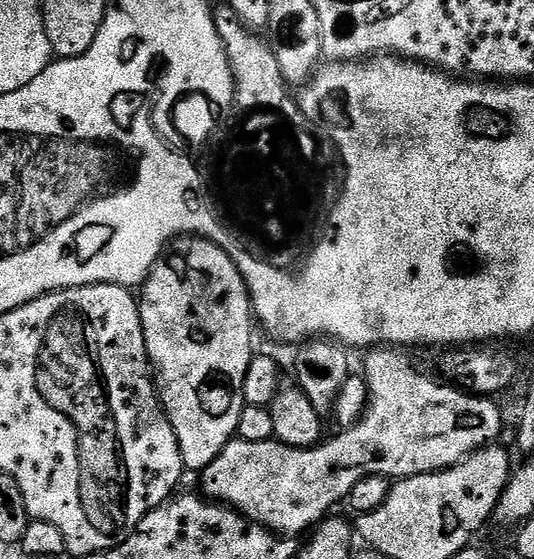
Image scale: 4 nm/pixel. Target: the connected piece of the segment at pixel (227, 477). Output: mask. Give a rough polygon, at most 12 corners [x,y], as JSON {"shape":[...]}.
{"shape":[[365,355],[359,423],[306,449],[233,438],[203,494],[281,537],[354,485],[457,467],[495,398]]}

